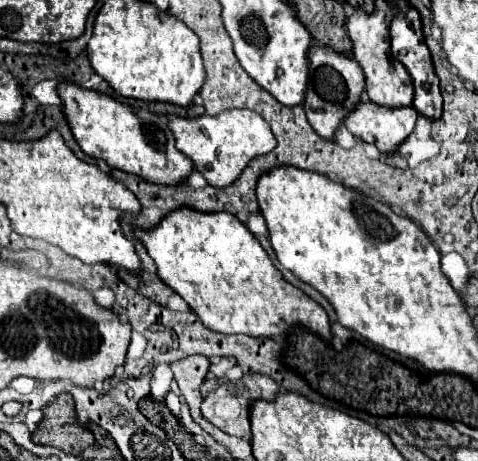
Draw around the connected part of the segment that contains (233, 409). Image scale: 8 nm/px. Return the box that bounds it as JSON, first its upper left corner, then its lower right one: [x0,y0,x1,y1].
[201,374,279,440]

